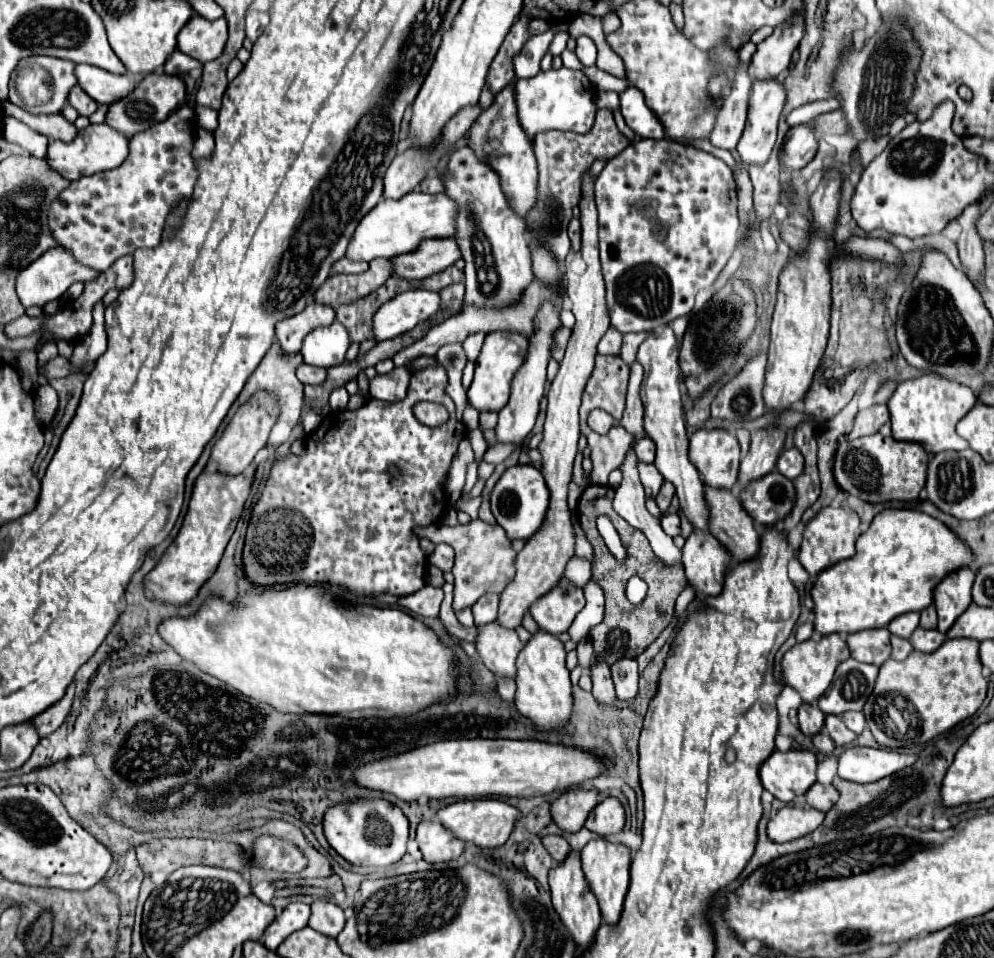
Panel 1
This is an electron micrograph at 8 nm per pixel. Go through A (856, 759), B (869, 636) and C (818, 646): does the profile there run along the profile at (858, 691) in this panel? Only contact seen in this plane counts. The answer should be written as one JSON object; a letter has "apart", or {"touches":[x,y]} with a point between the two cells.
{"A":"apart","B":{"touches":[864,662]},"C":{"touches":[832,678]}}

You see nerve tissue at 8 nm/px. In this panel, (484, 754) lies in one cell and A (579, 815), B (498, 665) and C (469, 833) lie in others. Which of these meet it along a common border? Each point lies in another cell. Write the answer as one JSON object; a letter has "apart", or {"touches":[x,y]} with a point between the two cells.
{"A":{"touches":[569,788]},"B":"apart","C":{"touches":[478,798]}}

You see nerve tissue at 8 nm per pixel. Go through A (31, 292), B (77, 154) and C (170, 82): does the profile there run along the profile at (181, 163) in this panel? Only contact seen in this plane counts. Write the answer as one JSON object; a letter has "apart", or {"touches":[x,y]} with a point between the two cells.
{"A":{"touches":[78,259]},"B":{"touches":[108,169]},"C":{"touches":[158,121]}}

